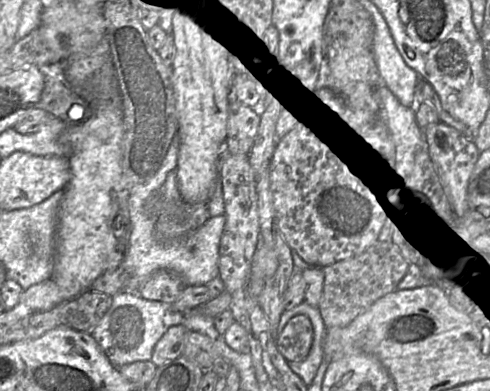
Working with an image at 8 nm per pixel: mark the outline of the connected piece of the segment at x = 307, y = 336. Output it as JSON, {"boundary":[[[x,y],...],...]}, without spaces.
{"boundary":[[[304,314],[290,318],[278,335],[276,346],[287,362],[300,362],[308,355],[313,342],[313,326]]]}

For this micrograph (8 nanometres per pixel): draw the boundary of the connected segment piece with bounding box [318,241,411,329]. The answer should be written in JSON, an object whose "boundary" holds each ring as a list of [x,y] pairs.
{"boundary":[[[377,242],[363,253],[323,267],[324,284],[318,308],[327,329],[347,326],[382,296],[394,291],[411,265],[392,242]]]}

